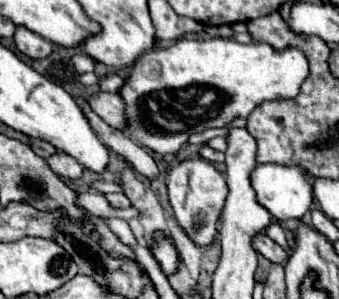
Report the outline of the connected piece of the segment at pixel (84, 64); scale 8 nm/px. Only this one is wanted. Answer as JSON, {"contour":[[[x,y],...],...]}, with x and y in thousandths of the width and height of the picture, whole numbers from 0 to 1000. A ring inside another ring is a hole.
{"contour":[[[221,181],[221,187],[215,187],[215,214],[221,214],[221,234],[227,234],[233,247],[274,241],[274,221],[280,221],[280,207],[274,207],[263,187],[251,187],[251,181]]]}

